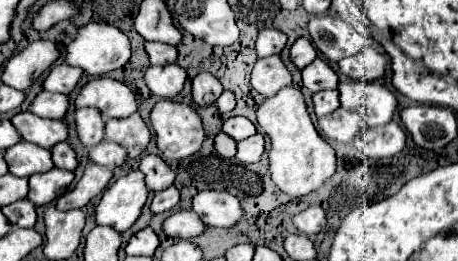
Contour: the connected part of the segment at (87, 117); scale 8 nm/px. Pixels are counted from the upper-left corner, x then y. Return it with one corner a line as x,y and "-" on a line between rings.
81,107
75,113
77,121
77,133
83,145
93,147
99,145
99,141
105,139
105,121
99,109
95,107

